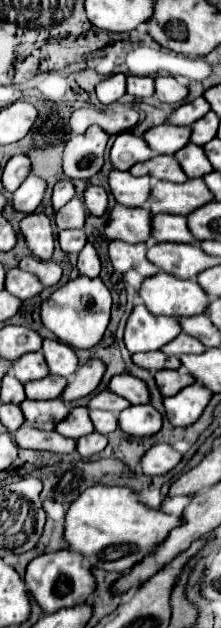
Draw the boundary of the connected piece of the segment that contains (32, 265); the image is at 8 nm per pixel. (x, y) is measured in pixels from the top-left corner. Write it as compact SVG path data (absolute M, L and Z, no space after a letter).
M27 256L19 262L21 270L27 270L35 276L39 276L43 286L55 286L61 278L61 266L51 260L37 260L35 256Z

